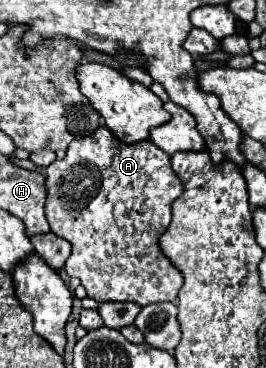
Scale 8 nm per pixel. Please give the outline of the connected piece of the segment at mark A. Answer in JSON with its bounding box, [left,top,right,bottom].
[45,127,183,307]

